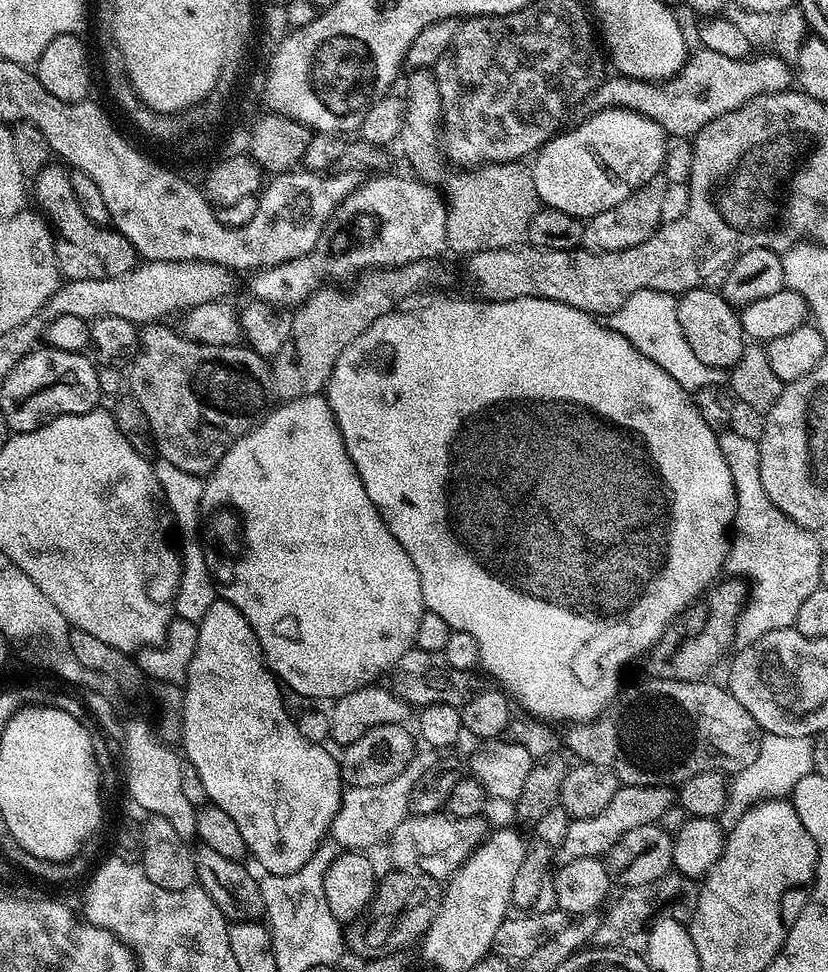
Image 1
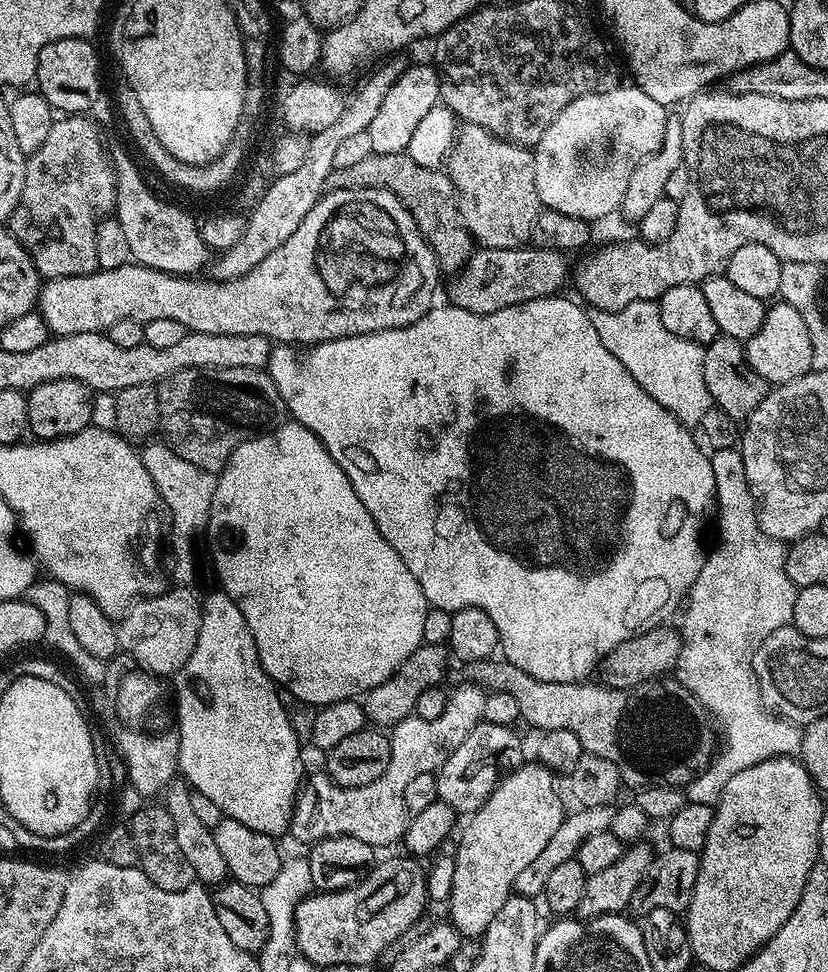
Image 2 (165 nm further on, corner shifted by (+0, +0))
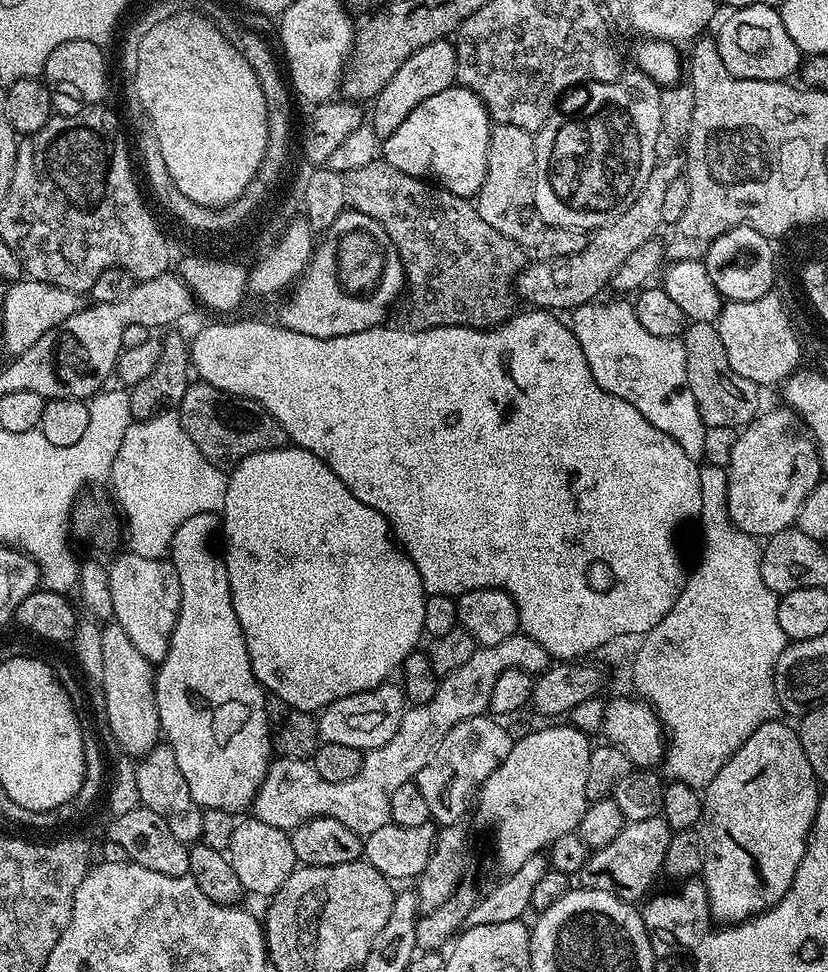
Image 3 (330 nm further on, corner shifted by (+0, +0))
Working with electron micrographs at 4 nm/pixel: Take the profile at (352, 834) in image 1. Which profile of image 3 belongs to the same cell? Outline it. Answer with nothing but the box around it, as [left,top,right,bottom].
[251,634,549,838]

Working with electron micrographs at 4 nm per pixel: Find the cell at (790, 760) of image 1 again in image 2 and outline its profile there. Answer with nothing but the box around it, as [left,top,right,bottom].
[674,448,804,806]

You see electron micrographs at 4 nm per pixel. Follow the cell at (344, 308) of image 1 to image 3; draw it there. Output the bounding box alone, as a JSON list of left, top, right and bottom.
[515,155,682,312]

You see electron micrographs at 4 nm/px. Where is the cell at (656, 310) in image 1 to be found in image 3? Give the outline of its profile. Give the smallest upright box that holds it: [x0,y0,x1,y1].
[570,299,706,461]

